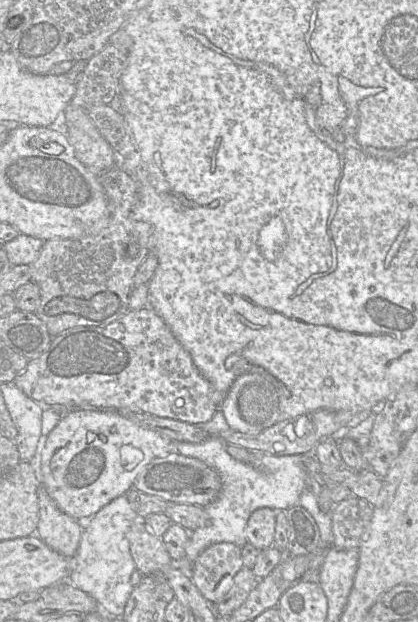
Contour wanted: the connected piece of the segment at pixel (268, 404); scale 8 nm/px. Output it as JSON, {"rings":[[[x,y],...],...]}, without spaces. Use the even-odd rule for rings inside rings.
{"rings":[[[251,371],[239,375],[224,396],[220,411],[233,431],[254,434],[283,420],[280,410],[280,385],[270,377],[265,379],[260,372]]]}

